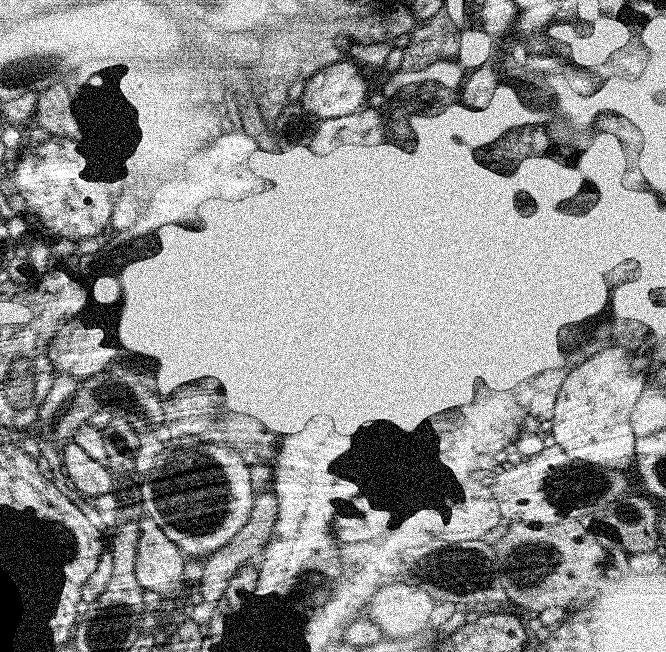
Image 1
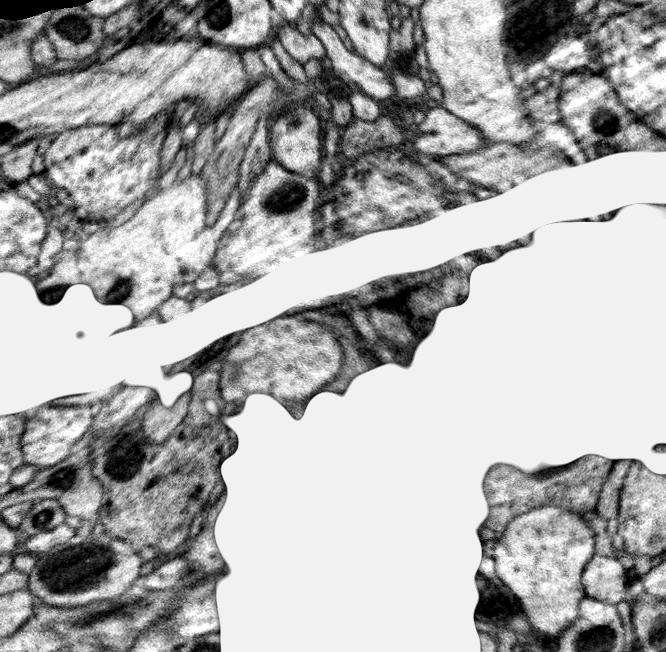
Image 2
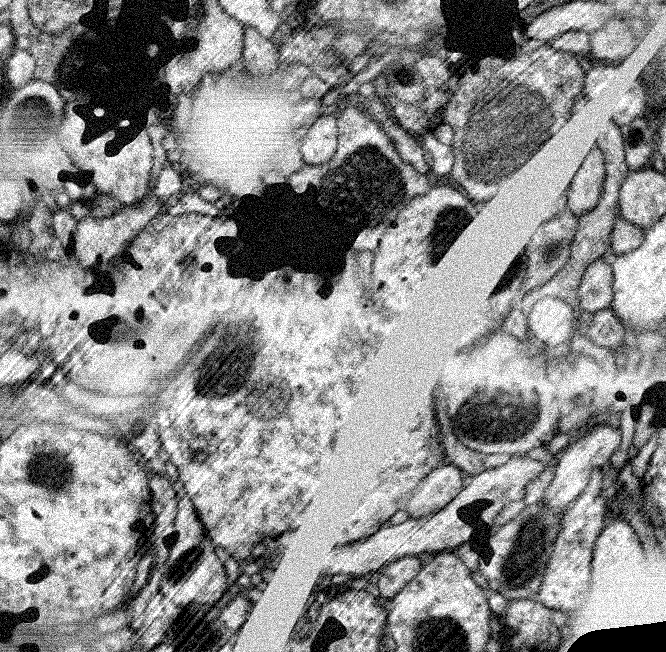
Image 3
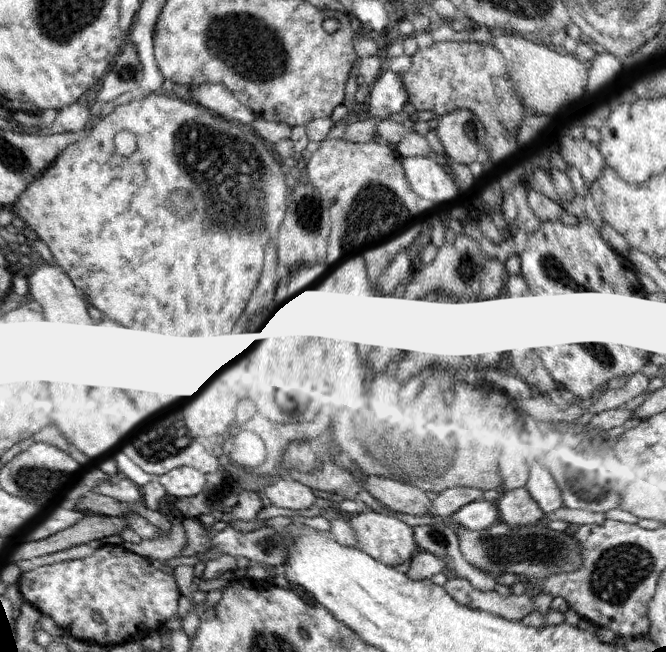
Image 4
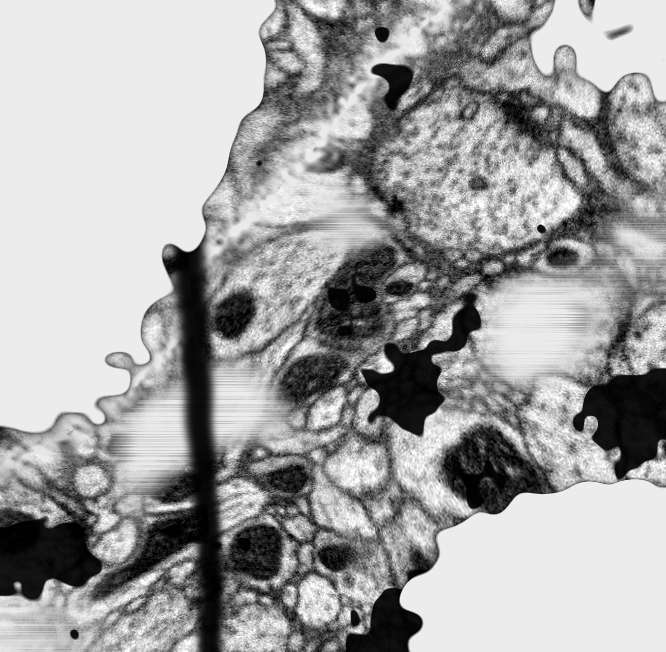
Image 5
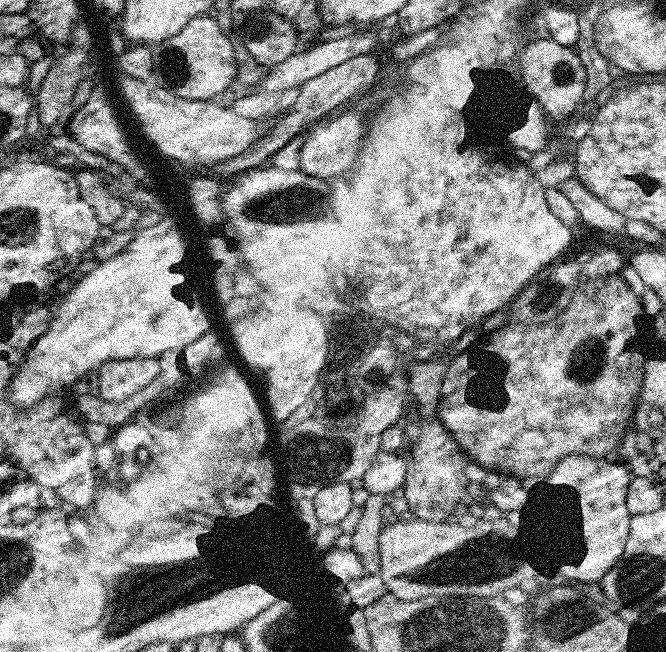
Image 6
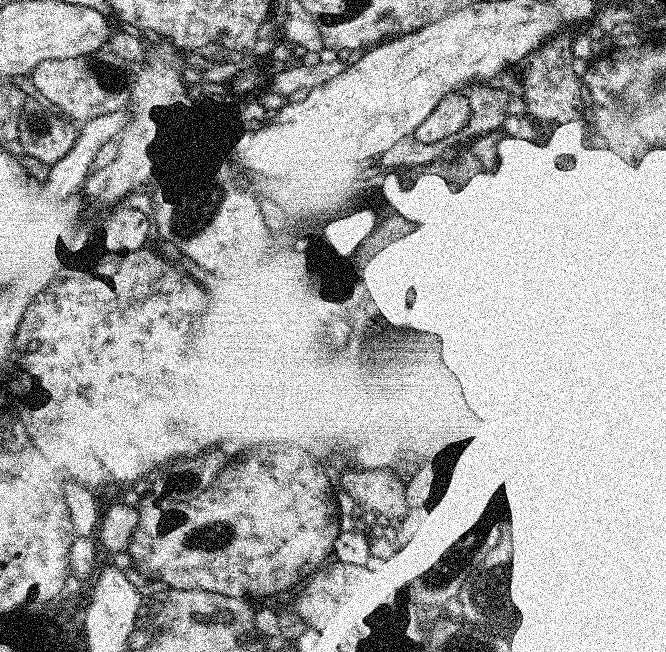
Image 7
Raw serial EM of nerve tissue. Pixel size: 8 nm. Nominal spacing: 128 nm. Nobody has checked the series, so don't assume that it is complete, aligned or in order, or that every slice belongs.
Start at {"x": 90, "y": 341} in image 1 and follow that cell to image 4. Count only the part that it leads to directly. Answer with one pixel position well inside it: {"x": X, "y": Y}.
{"x": 387, "y": 539}

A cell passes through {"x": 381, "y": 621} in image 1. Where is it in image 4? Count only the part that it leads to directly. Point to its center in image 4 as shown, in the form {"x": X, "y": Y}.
{"x": 643, "y": 140}

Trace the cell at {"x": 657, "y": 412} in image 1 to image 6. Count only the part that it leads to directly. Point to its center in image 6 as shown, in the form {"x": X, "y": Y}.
{"x": 643, "y": 498}

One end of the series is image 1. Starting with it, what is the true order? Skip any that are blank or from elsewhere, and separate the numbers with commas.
1, 2, 5, 6, 7, 3, 4

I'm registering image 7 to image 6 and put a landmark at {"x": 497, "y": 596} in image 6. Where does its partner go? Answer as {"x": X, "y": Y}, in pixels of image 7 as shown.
{"x": 459, "y": 603}

